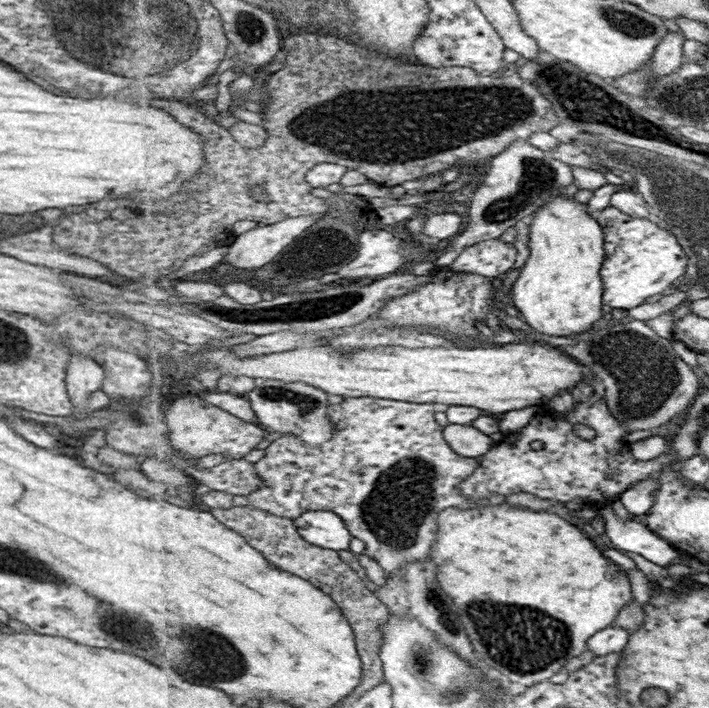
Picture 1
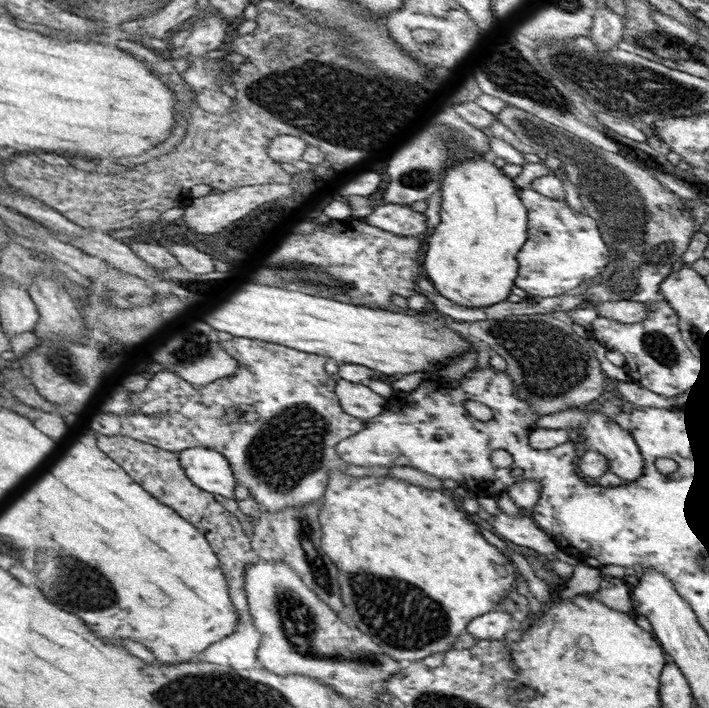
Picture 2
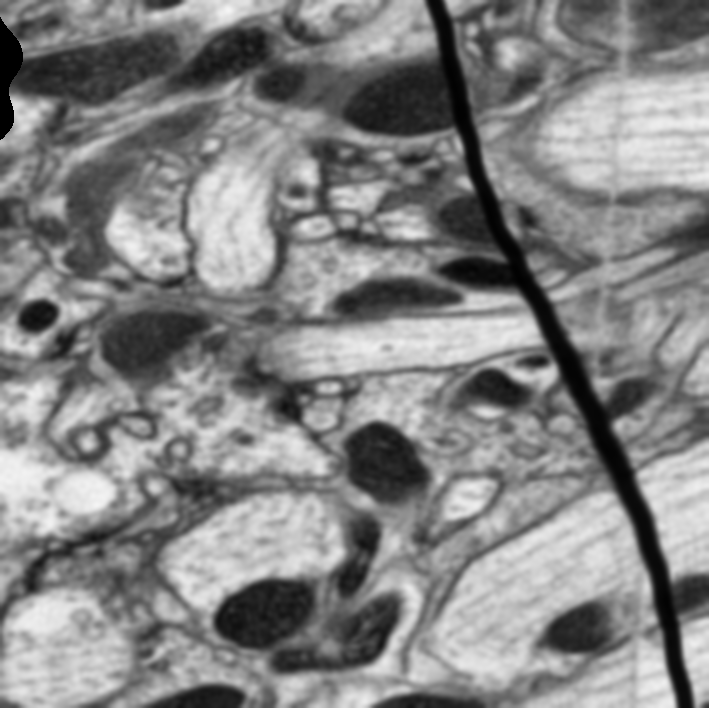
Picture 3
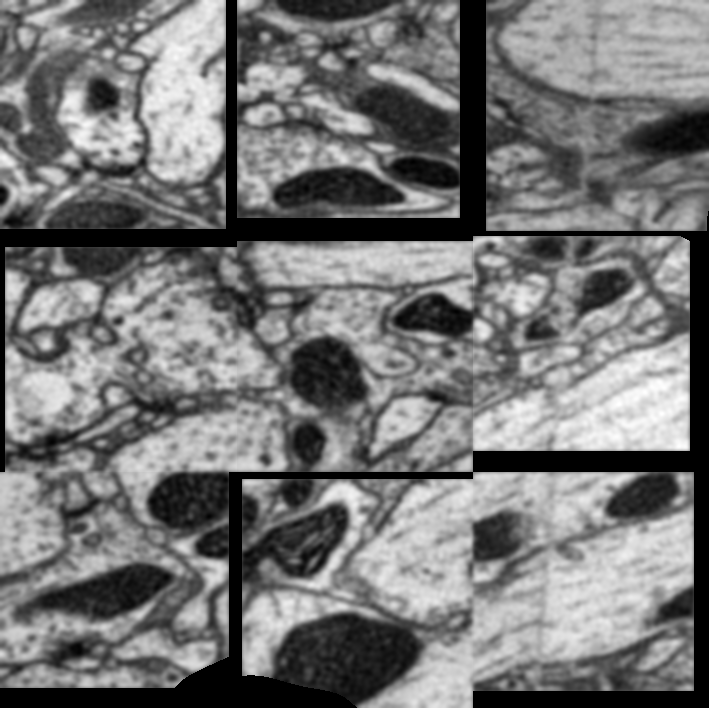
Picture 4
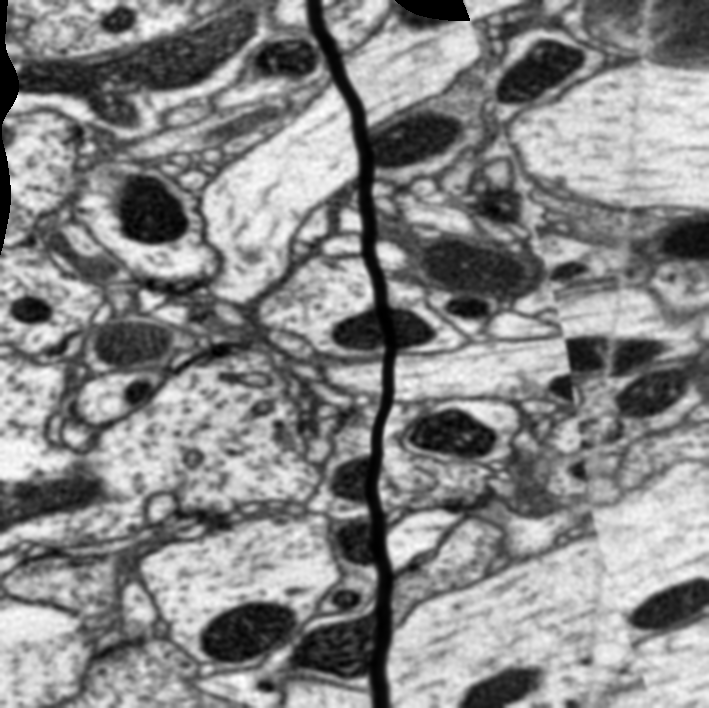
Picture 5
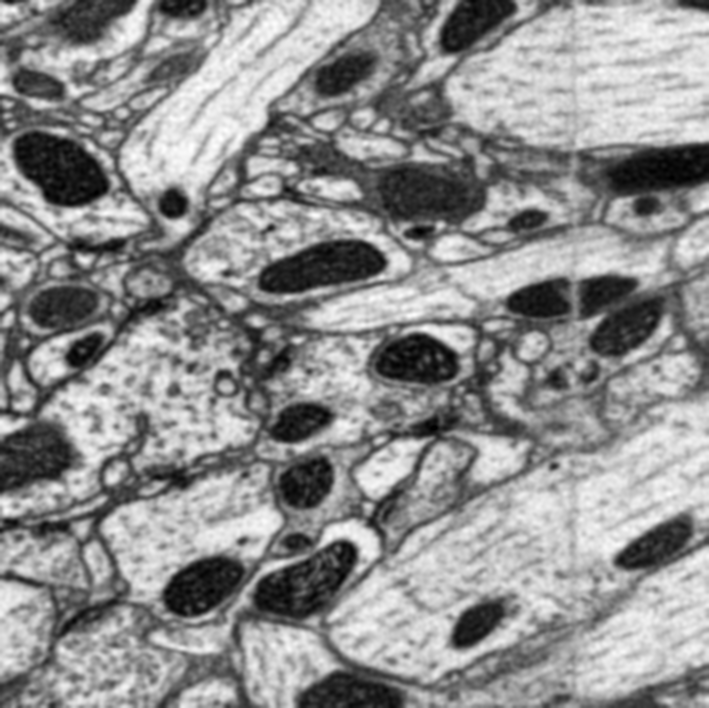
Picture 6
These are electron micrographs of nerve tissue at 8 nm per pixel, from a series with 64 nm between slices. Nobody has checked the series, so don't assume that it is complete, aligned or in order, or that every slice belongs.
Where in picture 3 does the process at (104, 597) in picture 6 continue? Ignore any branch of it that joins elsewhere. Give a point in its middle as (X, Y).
(166, 608)

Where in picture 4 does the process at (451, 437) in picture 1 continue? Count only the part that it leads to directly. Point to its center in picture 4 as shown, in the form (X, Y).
(272, 328)

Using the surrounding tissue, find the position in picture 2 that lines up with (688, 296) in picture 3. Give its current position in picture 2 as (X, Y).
(15, 255)

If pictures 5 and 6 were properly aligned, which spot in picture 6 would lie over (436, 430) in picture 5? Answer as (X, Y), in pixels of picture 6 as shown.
(402, 358)

